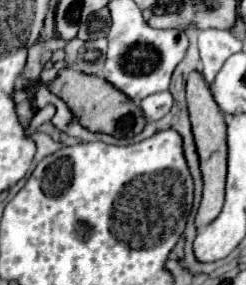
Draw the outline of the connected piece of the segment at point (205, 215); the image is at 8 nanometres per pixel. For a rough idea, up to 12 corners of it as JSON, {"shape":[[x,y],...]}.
{"shape":[[191,72],[187,106],[203,176],[195,226],[225,198],[225,120],[209,86]]}

